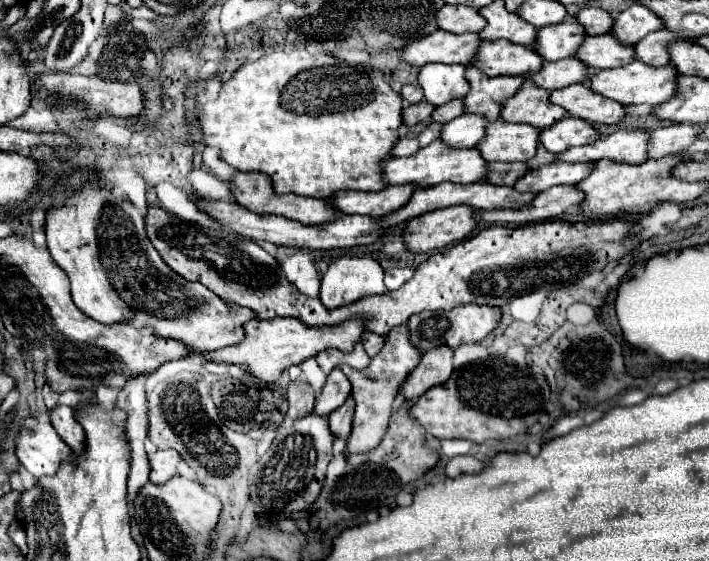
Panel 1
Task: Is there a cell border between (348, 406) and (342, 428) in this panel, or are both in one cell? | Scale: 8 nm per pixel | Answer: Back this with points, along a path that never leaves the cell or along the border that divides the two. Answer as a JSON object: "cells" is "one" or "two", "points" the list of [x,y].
{"cells":"one","points":[[347,417]]}

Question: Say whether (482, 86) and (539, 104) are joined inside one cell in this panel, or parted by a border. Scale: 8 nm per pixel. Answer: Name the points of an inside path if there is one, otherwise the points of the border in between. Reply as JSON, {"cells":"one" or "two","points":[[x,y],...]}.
{"cells":"two","points":[[500,119],[502,102],[514,96],[514,94],[516,94],[516,92],[518,91],[518,88],[522,87],[522,84],[524,83],[525,79]]}

